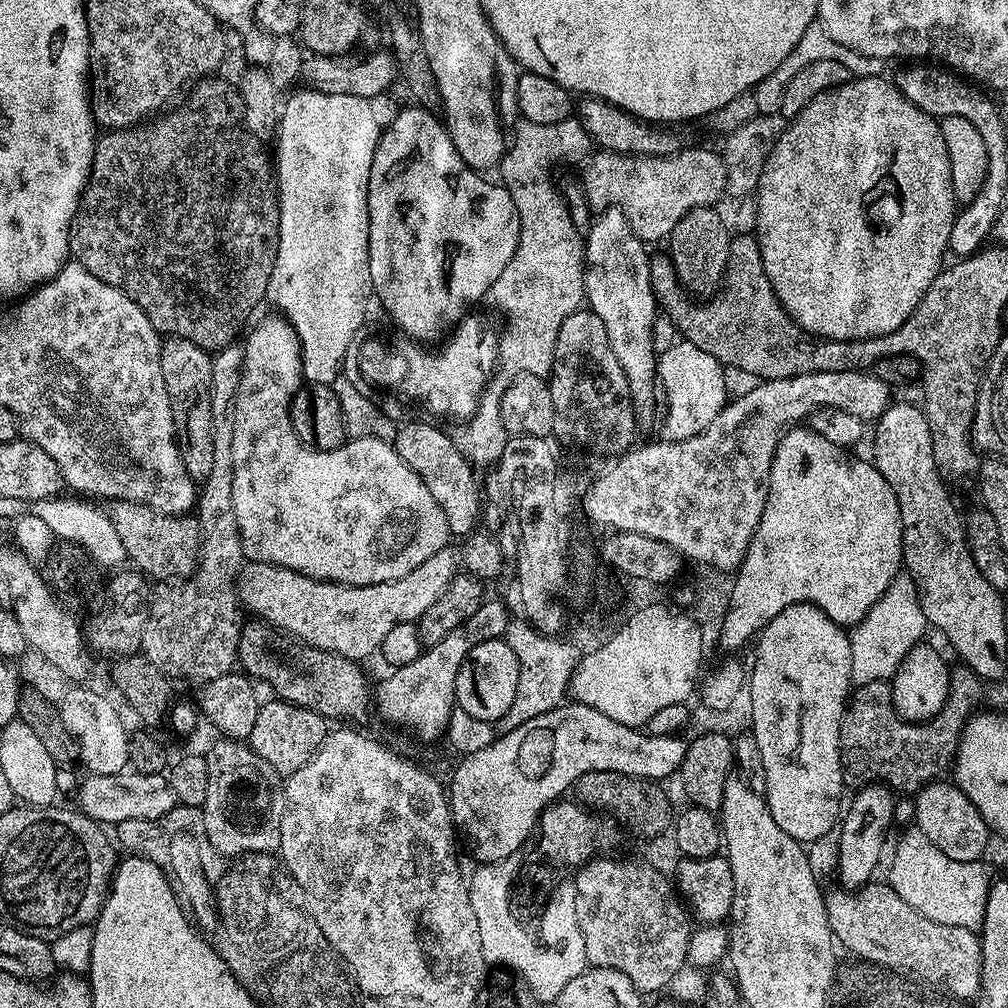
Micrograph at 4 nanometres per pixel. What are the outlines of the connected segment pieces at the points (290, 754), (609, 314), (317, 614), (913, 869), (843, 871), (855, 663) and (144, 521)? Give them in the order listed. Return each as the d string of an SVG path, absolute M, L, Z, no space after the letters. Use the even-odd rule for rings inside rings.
M272 698L265 703L258 714L258 722L254 722L254 730L247 738L247 743L256 751L274 770L282 774L291 774L306 766L306 762L320 749L326 735L325 717L309 708L299 708L297 704Z
M607 208L593 219L584 250L584 295L590 311L602 318L602 326L606 326L614 358L618 358L626 374L629 393L641 417L658 408L658 349L654 335L658 297L652 289L653 265L648 264L644 248L647 248L645 241L636 236L619 209Z
M459 547L443 548L438 554L426 558L418 570L406 574L406 578L381 584L333 584L276 564L248 562L238 573L234 591L243 611L245 608L261 616L265 625L309 648L364 662L367 656L375 657L379 653L382 642L386 642L386 634L390 634L394 626L419 621L420 616L442 598L461 571L461 556Z
M919 834L904 837L898 844L892 864L886 874L890 884L896 884L898 892L918 908L926 904L938 904L938 910L956 910L956 921L961 925L979 927L984 916L984 903L980 901L980 894L974 888L964 892L964 882L969 878L971 869L956 859L948 858L942 850L938 850L933 843Z
M864 786L857 792L860 793L853 798L849 808L847 805L842 816L842 823L838 828L840 880L845 884L844 888L848 890L863 888L876 876L876 867L880 864L880 851L884 848L884 835L887 834L888 827L893 827L894 824L893 812L896 804L893 793L884 786Z
M908 574L894 577L882 599L851 629L853 681L857 685L875 680L891 681L908 652L925 639L924 628L924 606L920 603L915 580Z
M113 500L107 505L106 513L117 528L118 536L127 552L127 559L136 563L135 567L145 576L161 576L168 580L171 576L188 578L197 571L198 557L202 552L202 536L195 527L187 524L187 519L178 516L168 516L164 512L156 512L145 504L131 504L128 500Z

